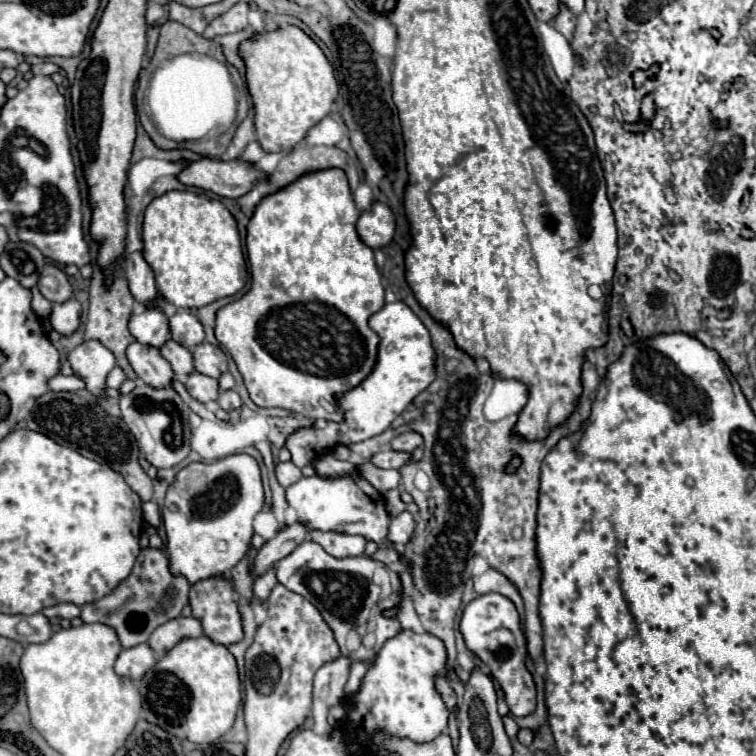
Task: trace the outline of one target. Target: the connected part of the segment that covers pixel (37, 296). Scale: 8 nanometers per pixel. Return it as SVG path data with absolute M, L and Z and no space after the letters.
M31 287L31 293L33 293L33 301L31 301L31 309L35 309L35 315L39 317L49 317L51 313L51 301L47 301L37 287Z

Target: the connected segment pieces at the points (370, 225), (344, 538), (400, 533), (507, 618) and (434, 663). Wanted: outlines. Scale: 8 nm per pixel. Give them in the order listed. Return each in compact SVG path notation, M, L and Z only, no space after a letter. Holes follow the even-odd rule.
M373 201L367 211L361 213L357 221L357 233L371 249L385 247L395 235L395 215L379 201Z
M311 531L309 537L321 545L327 553L333 557L361 557L365 555L365 543L367 539L361 535L345 535L345 533L333 533L333 531Z
M403 511L403 513L399 513L397 517L391 519L387 539L393 545L405 545L405 543L411 541L413 531L415 531L415 519L413 519L413 515L409 511Z
M501 593L479 595L463 609L461 633L467 647L489 667L491 675L501 685L511 715L513 717L531 715L535 711L535 683L525 667L527 639L521 629L521 619L513 601L509 601Z
M403 631L389 639L377 653L375 663L367 669L361 689L349 705L349 729L357 741L367 741L375 731L385 731L395 737L407 737L415 743L429 743L447 727L449 711L435 691L435 675L445 671L445 647L429 633ZM363 711L369 711L369 733L363 725Z

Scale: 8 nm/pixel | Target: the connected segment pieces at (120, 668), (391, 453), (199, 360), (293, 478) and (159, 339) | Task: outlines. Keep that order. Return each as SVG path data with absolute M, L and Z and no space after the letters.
M141 643L131 649L121 651L121 655L115 661L115 673L119 673L121 677L129 677L131 681L141 681L143 673L147 673L147 669L155 665L155 661L157 659L151 647Z
M385 449L377 455L373 455L371 461L383 469L401 469L403 465L407 465L411 461L411 457L413 457L411 453L399 453L395 449Z
M203 341L193 349L193 365L195 371L203 375L219 377L221 373L227 371L227 357L219 347Z
M291 461L279 463L277 469L275 469L275 473L277 473L277 481L279 481L283 487L289 487L289 485L297 483L297 481L303 477L303 475L301 475L301 469L295 467Z
M149 305L141 313L131 315L129 331L139 343L161 347L169 339L169 321L159 305Z

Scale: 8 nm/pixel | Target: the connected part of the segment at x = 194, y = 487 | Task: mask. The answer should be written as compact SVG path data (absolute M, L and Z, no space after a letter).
M229 455L213 463L185 465L169 487L163 507L171 573L187 577L193 585L231 571L251 545L253 519L261 507L263 483L255 457Z

